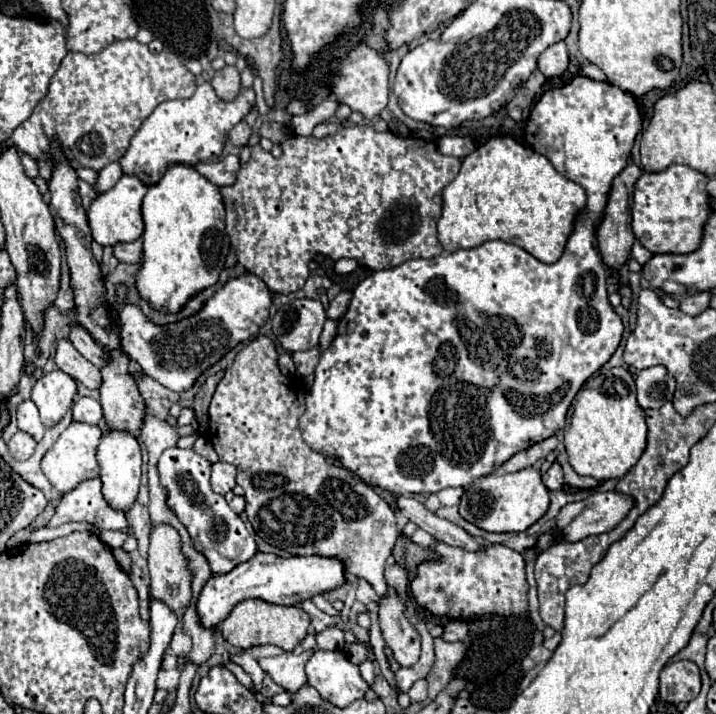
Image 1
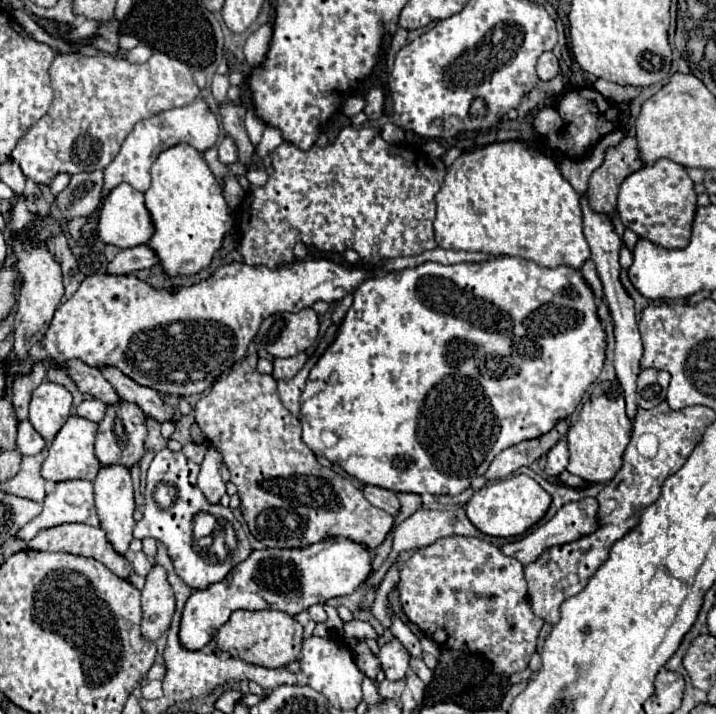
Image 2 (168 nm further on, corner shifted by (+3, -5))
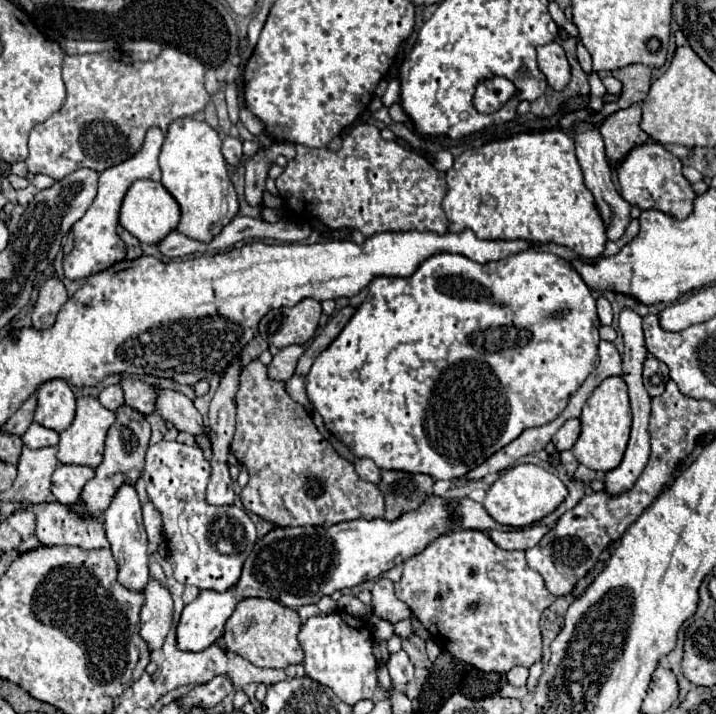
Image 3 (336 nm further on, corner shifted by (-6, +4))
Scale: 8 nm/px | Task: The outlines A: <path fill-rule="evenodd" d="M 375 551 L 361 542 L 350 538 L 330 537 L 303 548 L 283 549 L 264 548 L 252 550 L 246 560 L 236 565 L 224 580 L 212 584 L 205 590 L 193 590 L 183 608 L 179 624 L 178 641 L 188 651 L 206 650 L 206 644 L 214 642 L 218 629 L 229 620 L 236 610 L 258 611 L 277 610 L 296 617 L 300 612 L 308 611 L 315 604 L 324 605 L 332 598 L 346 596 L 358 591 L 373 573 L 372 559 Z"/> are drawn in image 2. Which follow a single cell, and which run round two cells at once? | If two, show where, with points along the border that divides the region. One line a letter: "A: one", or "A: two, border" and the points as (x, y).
A: one

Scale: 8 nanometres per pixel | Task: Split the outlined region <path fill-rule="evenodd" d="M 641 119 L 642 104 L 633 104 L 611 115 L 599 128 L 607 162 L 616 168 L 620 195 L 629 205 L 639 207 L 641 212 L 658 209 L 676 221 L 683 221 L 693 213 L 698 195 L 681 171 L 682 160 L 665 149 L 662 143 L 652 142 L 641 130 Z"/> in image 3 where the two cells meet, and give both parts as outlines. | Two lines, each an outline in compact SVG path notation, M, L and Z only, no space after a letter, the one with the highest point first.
M633 104L611 115L599 128L606 159L611 167L617 168L634 147L651 141L647 133L641 130L641 119L642 104Z
M648 142L633 150L616 168L620 195L629 205L639 207L642 211L658 209L676 221L683 221L693 213L695 199L698 195L692 189L692 184L684 177L684 163L670 153L662 143Z

